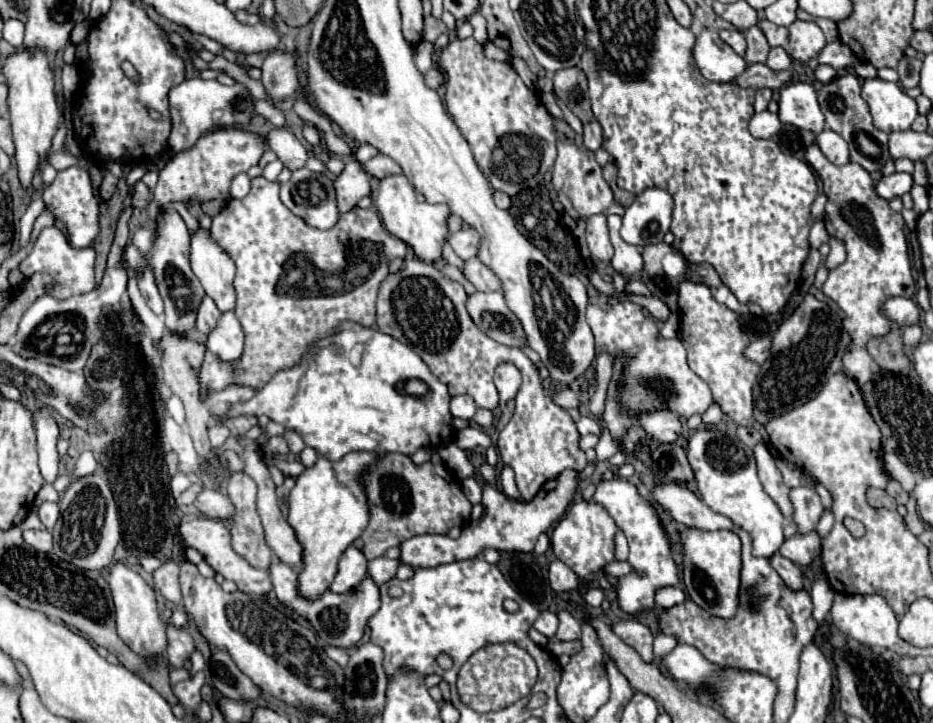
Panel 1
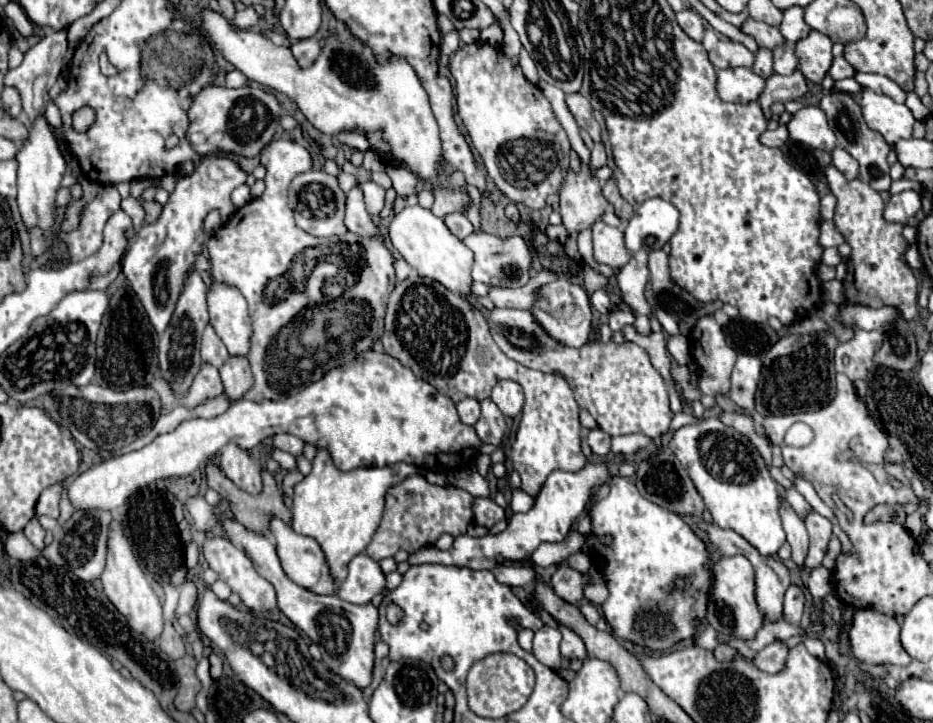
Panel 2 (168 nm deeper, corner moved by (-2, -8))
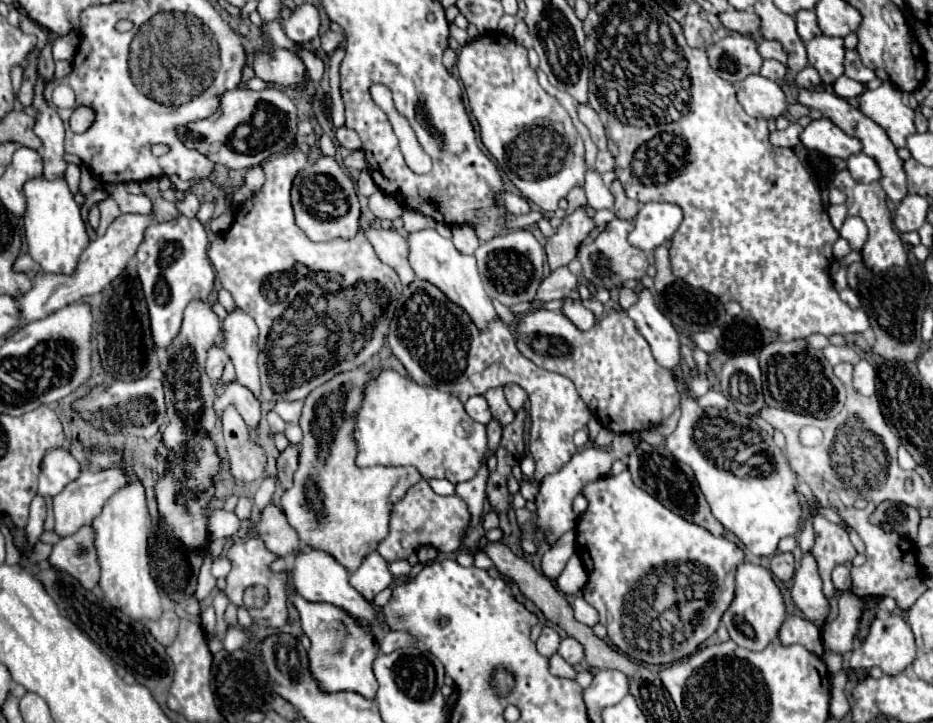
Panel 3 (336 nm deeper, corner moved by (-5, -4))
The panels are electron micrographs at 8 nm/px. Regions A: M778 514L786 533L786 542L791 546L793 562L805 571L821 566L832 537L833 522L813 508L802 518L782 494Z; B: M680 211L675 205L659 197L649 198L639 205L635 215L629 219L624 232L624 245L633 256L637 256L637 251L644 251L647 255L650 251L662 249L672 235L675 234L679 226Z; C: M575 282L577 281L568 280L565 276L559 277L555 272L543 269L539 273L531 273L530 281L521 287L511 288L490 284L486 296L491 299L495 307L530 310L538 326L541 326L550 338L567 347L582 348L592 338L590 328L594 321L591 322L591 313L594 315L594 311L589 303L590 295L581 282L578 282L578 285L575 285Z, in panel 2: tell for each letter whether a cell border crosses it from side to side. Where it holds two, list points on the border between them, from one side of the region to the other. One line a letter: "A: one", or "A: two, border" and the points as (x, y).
A: two, border (804, 518), (808, 546), (803, 559), (803, 567)
B: one
C: two, border (559, 277), (544, 283), (537, 290), (530, 309)

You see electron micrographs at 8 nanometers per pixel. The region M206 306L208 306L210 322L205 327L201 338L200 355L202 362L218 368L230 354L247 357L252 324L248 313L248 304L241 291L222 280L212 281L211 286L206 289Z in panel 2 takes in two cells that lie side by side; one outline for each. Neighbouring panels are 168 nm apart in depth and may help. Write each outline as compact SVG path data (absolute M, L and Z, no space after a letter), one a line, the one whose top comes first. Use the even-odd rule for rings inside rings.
M222 280L212 281L206 289L210 322L231 355L248 356L251 318L241 291Z
M209 322L203 331L200 343L200 355L202 362L209 363L216 368L221 367L223 362L227 360L228 355L230 355L211 322Z

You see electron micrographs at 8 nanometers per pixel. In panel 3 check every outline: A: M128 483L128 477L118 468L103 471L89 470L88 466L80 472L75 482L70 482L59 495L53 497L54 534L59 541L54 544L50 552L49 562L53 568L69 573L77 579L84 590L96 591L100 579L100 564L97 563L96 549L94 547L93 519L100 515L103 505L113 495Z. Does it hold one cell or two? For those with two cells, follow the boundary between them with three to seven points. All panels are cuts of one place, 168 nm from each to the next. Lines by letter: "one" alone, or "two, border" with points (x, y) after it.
A: two, border (90, 525), (84, 525), (75, 533), (59, 539)

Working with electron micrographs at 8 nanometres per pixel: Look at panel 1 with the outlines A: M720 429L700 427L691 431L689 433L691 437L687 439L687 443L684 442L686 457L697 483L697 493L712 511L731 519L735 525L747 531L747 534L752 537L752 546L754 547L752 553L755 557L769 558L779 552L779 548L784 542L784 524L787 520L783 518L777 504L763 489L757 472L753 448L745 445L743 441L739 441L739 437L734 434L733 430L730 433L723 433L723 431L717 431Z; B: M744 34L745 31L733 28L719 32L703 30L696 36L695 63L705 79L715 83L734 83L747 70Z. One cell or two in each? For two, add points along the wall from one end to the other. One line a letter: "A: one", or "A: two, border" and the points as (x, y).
A: one
B: two, border (718, 32), (718, 36), (737, 54), (743, 57)

